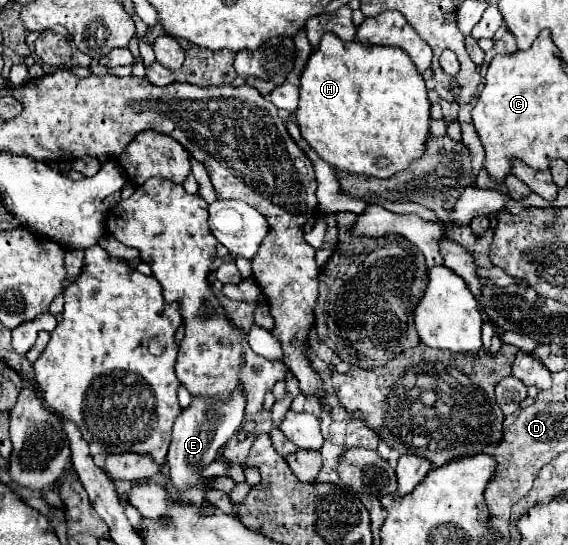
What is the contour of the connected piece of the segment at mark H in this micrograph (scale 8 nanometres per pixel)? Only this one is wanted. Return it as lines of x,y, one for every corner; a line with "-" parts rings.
326,33
300,77
296,119
302,137
332,167
388,179
426,151
430,99
422,75
404,49
340,41

